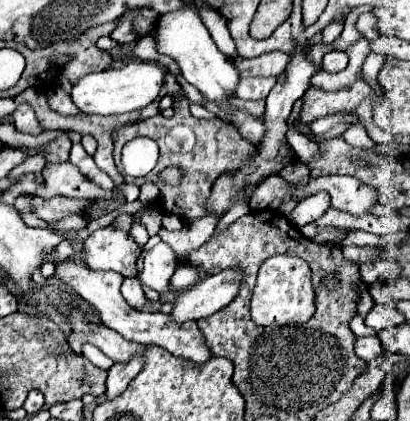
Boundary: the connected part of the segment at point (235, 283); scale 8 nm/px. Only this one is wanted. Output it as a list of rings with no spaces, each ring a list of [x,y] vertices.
[[[221,271],[217,275],[207,275],[191,289],[179,293],[171,315],[175,321],[197,321],[209,317],[237,297],[239,285],[241,271]]]

